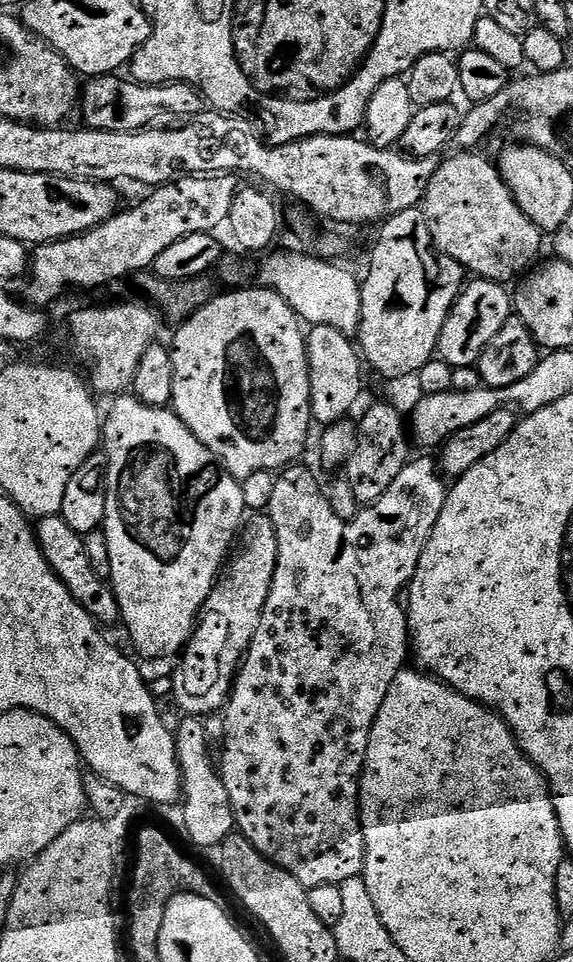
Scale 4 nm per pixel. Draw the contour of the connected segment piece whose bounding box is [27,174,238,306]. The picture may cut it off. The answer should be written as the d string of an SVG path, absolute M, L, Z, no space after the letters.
M181 174L170 183L151 189L147 193L149 196L141 204L117 211L115 216L103 220L89 232L39 245L30 256L27 299L33 305L45 306L44 304L54 303L63 294L67 284L72 288L100 288L103 284L124 280L131 272L140 272L143 268L151 269L155 265L158 254L162 254L166 246L174 246L178 238L186 238L190 234L199 232L215 233L216 227L220 223L223 225L231 214L231 206L238 191L236 179L237 177L232 174Z

